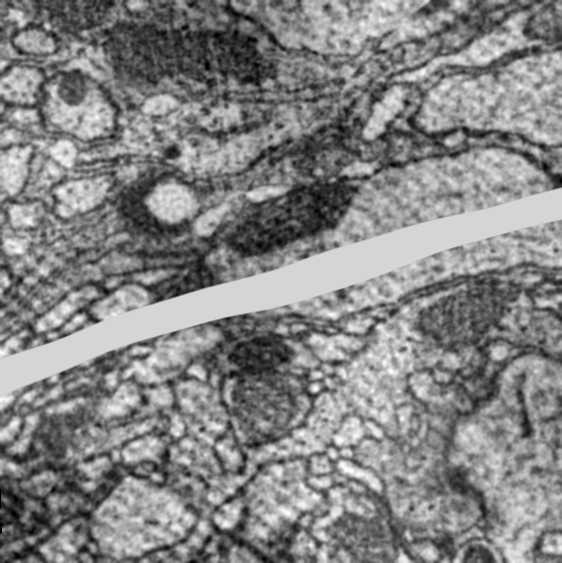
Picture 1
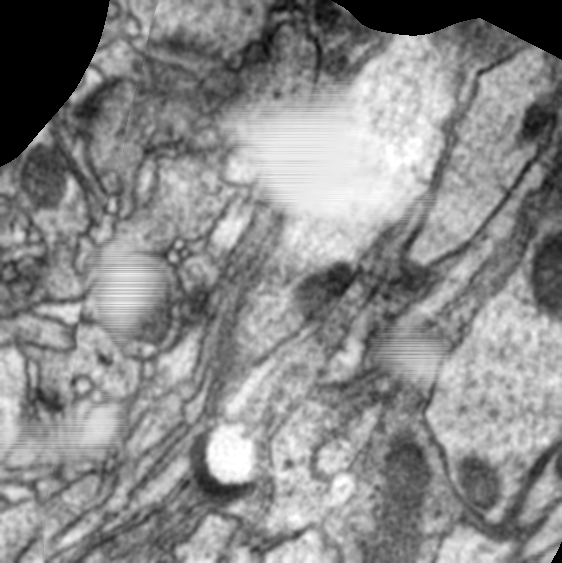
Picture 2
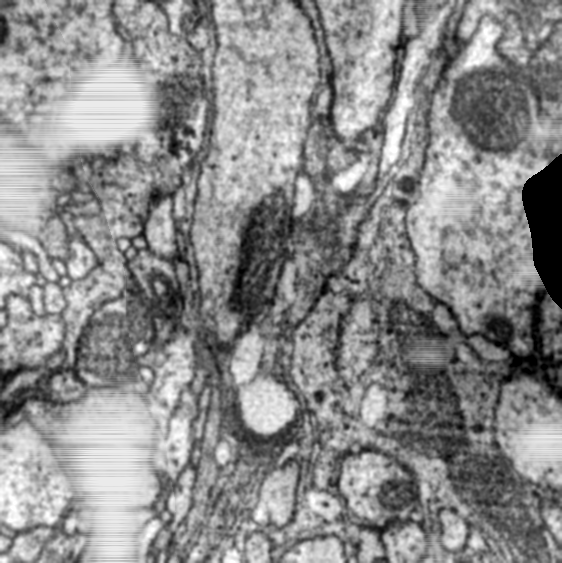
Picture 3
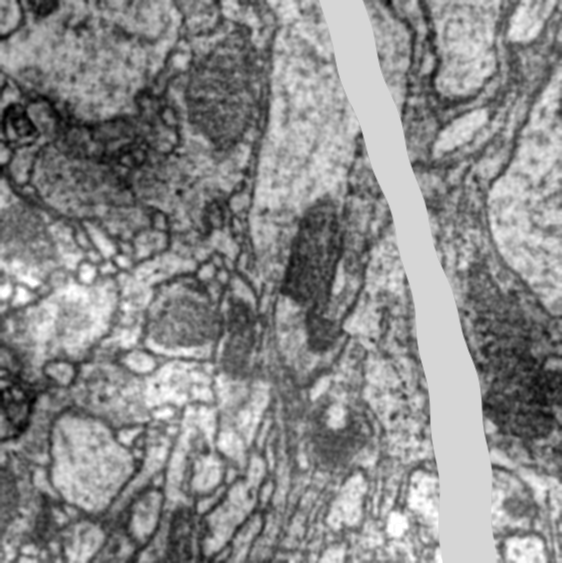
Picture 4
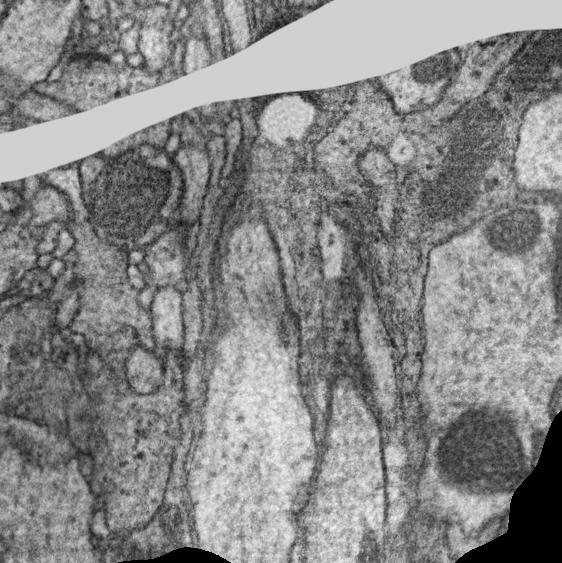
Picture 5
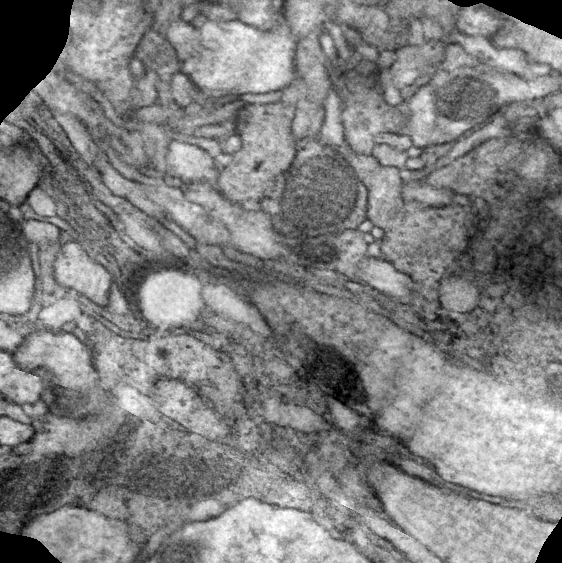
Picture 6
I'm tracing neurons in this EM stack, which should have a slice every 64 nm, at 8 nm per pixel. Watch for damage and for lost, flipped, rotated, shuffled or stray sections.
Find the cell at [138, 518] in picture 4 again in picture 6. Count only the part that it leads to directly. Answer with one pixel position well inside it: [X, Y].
[182, 93]

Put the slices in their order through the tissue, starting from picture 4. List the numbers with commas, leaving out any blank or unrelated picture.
4, 1, 3, 6, 2, 5

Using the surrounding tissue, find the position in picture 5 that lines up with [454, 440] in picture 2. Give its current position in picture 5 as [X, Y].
[471, 250]

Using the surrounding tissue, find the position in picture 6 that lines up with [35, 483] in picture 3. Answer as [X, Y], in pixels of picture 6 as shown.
[230, 65]

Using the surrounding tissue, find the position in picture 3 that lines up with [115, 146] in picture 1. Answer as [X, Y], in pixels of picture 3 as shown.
[330, 456]

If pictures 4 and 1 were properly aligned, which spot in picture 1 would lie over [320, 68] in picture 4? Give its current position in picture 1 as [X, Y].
[474, 199]

